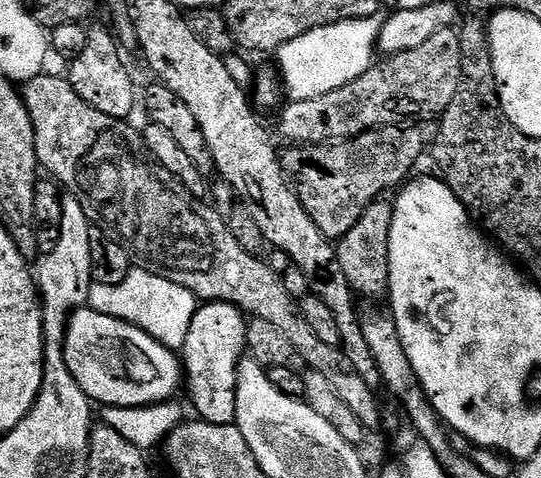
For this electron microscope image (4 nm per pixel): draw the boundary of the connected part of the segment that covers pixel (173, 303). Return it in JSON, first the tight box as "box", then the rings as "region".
{"box":[87,268,197,348],"region":[[[147,268],[132,269],[131,275],[121,284],[92,281],[87,300],[90,309],[114,318],[123,318],[172,348],[181,348],[185,344],[185,336],[189,336],[189,324],[193,324],[197,309],[197,299],[193,292]]]}

